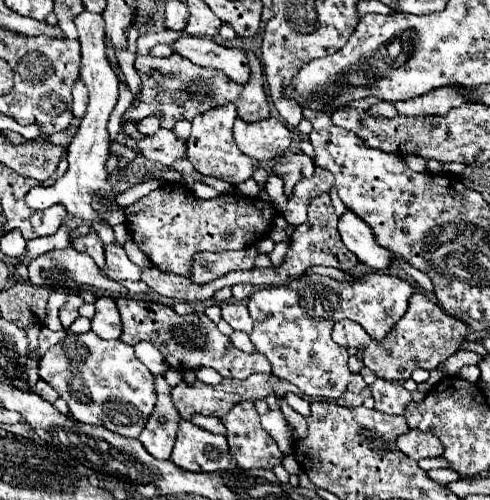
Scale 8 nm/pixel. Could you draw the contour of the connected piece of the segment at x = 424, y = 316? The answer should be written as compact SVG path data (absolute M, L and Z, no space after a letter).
M416 292L410 298L410 306L406 314L396 322L396 326L386 334L382 342L374 342L356 322L350 322L350 320L338 322L332 332L332 340L336 344L348 346L348 348L350 346L360 348L364 354L364 364L376 374L376 378L390 380L390 382L408 380L414 368L432 370L440 366L446 358L458 352L466 336L468 336L468 326L462 320L446 314L438 304L434 304L430 298L426 298L420 292Z

